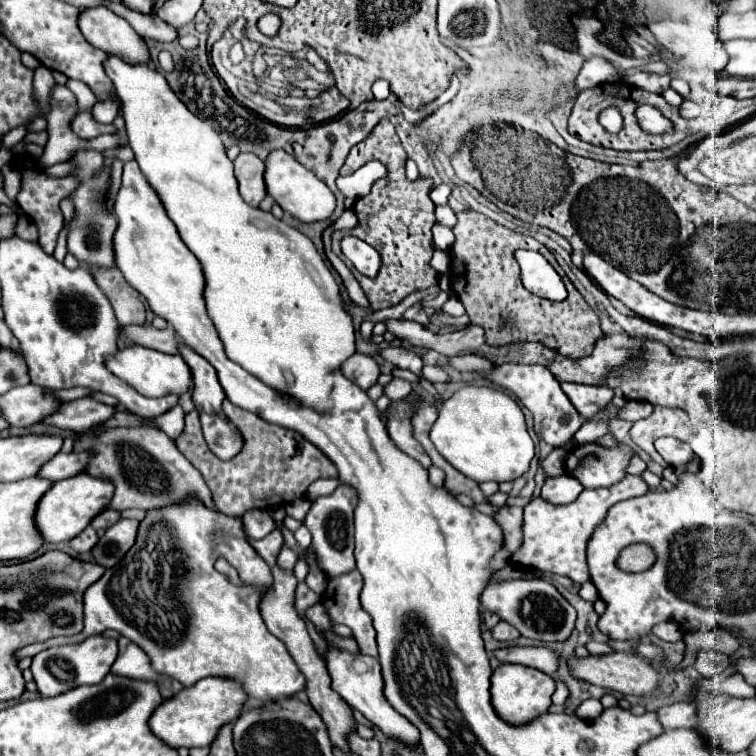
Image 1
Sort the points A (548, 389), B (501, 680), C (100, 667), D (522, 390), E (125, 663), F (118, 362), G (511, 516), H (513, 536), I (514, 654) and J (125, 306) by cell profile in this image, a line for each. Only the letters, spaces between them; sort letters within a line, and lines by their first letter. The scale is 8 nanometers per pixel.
A D
B
C
E
F
G H
I
J

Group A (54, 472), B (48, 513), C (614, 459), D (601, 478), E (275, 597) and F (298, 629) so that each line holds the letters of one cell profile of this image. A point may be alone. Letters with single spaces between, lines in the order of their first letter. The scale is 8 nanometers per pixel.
A
B
C D
E F

